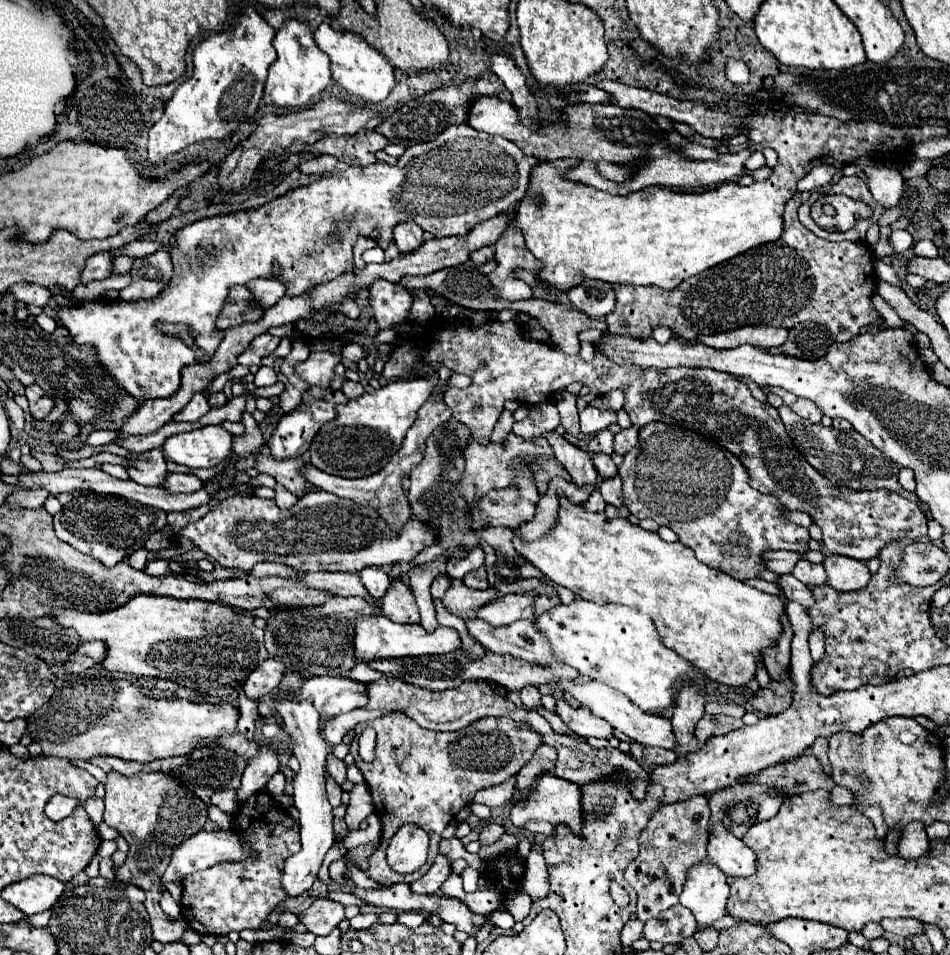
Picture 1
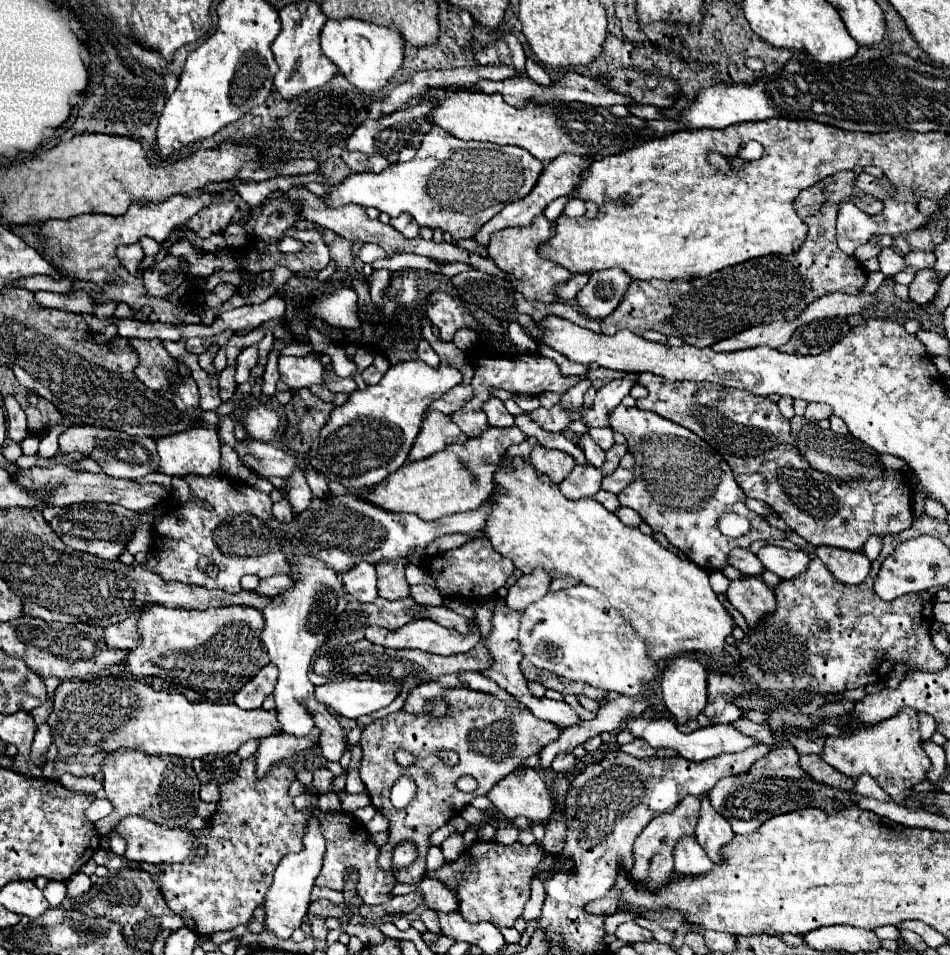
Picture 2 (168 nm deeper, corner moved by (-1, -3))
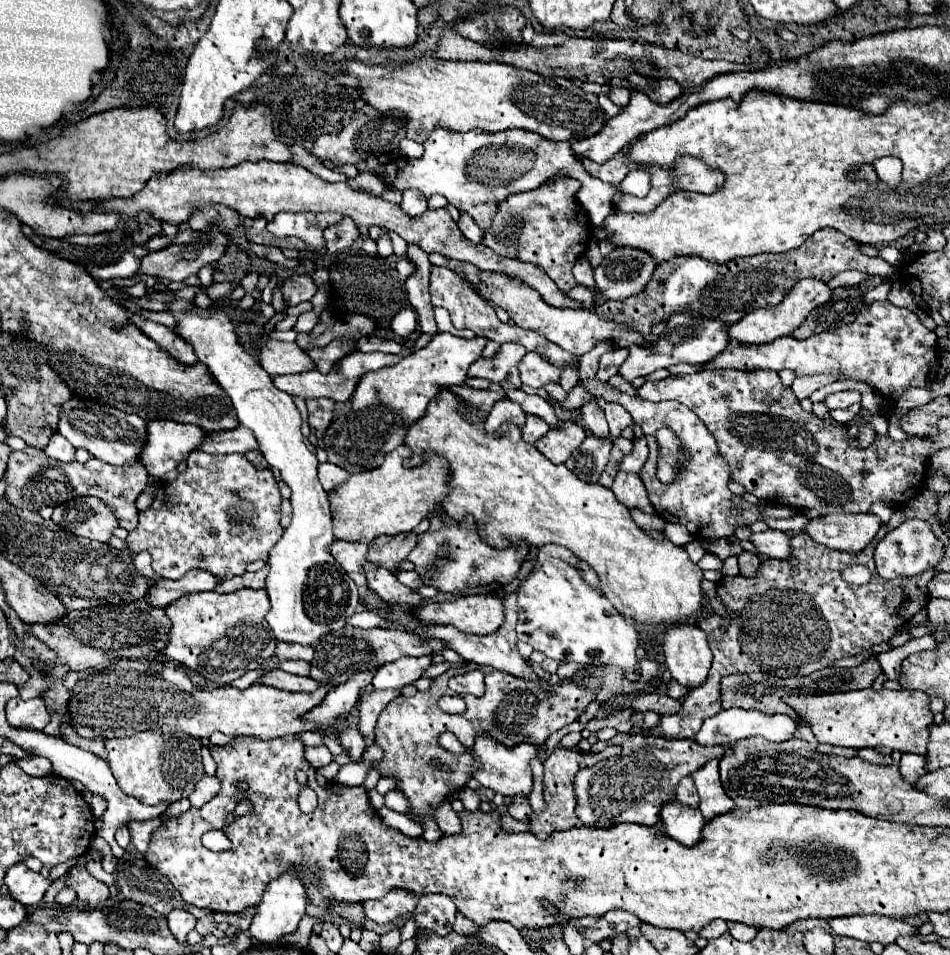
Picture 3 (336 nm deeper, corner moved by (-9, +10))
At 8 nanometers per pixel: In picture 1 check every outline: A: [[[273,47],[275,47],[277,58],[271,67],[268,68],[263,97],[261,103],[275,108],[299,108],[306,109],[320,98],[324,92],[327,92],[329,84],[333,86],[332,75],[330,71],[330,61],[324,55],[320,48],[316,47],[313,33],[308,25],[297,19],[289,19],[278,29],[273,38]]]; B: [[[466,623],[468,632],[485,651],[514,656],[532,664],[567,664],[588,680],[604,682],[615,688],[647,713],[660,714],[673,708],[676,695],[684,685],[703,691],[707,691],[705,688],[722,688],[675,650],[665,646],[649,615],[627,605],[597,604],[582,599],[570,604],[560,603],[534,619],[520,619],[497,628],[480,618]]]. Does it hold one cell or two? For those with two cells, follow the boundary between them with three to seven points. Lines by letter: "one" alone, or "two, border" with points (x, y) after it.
A: one
B: two, border (534, 619), (534, 624), (546, 636), (551, 651), (561, 662)

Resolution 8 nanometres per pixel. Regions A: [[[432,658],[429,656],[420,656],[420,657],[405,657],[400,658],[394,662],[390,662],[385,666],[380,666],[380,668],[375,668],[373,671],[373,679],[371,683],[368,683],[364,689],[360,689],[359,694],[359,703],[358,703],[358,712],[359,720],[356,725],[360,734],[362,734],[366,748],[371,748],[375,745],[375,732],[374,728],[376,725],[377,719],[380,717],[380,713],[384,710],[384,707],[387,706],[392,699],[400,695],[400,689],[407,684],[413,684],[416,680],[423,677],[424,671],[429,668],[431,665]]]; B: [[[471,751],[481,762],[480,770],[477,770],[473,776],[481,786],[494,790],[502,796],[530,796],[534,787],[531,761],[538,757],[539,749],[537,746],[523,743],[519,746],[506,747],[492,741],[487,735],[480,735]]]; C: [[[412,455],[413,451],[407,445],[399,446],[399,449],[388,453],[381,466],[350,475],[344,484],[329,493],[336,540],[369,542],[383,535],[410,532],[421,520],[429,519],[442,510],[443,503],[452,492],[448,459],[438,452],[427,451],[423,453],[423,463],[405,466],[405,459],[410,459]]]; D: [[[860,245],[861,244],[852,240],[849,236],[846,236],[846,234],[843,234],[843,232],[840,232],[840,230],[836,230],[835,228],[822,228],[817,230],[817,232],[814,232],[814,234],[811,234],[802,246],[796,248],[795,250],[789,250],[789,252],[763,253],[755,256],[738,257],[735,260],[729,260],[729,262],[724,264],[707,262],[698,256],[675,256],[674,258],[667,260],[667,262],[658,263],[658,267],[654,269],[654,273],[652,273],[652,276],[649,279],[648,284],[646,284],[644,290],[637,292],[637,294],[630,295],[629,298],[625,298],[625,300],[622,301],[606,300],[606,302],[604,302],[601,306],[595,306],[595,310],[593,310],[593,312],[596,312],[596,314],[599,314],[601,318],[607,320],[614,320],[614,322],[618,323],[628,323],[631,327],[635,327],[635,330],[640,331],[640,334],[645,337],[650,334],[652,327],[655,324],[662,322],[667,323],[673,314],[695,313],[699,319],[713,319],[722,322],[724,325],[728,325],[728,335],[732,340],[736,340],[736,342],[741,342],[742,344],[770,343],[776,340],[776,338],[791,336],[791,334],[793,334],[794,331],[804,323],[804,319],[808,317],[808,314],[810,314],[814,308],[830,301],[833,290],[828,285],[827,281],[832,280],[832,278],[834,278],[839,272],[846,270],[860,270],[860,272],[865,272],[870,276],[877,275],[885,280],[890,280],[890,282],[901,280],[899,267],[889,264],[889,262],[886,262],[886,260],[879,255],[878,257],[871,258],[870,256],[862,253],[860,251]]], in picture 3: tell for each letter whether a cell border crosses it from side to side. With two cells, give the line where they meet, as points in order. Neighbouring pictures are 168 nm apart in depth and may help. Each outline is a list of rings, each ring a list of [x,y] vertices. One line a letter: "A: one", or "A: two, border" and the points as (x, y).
A: two, border (399, 690), (394, 688), (378, 689), (359, 697)
B: one
C: one
D: two, border (826, 281), (810, 277), (800, 279), (777, 305), (754, 309), (729, 326)

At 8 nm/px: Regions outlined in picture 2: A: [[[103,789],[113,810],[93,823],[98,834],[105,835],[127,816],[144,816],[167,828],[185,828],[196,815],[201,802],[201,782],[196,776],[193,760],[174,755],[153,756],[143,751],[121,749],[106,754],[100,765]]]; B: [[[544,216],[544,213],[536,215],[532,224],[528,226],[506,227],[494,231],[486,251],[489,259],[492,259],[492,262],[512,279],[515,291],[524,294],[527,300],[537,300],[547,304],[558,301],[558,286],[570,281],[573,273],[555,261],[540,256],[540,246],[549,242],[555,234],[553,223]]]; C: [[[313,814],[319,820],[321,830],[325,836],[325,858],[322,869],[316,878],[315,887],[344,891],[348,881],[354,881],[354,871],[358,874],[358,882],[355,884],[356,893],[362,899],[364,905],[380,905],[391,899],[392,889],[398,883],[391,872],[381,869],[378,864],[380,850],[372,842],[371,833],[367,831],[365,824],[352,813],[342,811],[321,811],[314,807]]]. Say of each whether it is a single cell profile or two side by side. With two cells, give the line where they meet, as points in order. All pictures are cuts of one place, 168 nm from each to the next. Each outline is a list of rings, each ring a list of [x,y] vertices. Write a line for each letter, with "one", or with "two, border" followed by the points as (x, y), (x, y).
A: one
B: one
C: one

